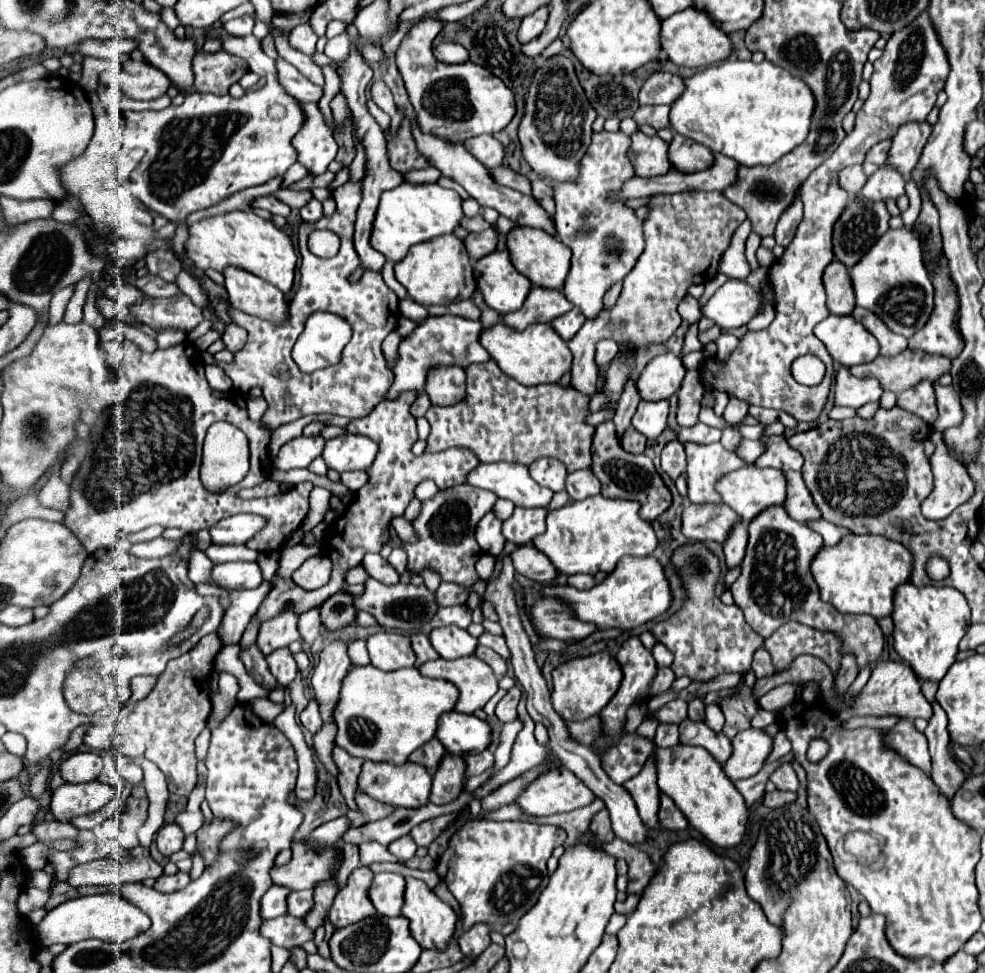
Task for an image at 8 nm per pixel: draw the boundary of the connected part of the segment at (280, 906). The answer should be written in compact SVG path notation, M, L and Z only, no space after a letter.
M272 885L266 895L260 899L260 917L266 921L266 919L274 919L274 917L280 917L286 913L286 907L284 907L284 899L288 897L290 891L284 891L284 887L276 887Z

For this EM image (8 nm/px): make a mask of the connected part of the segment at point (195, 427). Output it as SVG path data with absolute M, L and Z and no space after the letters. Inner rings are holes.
M124 341L124 349L124 359L140 359L140 367L148 367L148 379L144 379L140 387L134 387L134 391L138 391L136 399L128 395L128 405L112 407L112 419L116 419L116 447L108 447L108 463L100 463L96 439L88 441L82 467L70 485L70 509L66 511L64 525L72 529L84 549L92 553L102 547L112 547L118 533L136 533L150 525L178 527L192 535L200 529L208 529L222 517L254 513L266 519L266 527L246 545L262 553L282 549L286 535L294 533L308 515L308 495L314 485L310 482L296 484L293 490L276 495L280 499L266 497L244 501L236 497L240 489L254 487L268 477L270 431L262 421L252 421L248 417L244 395L214 391L204 377L200 353L194 347L190 349L188 343L142 353L134 343ZM186 349L190 349L190 357ZM142 387L154 389L154 395L160 395L160 399L150 399L152 391L144 391L140 397ZM216 421L236 425L250 441L250 471L246 479L222 493L210 493L198 479L204 433Z

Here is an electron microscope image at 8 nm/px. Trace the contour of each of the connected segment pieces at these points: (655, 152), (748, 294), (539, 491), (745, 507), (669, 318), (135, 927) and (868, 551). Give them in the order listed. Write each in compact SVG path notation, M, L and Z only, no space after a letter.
M644 133L632 135L632 161L636 163L636 175L640 177L654 177L666 175L672 169L668 159L670 143L662 141L660 137L646 137Z
M728 279L706 303L704 315L714 319L722 329L738 329L748 325L760 313L762 295L746 281Z
M480 463L466 477L466 483L496 493L518 507L548 507L552 491L544 489L530 477L528 467L518 463Z
M748 465L748 467L740 467L736 471L730 471L726 475L722 475L716 481L716 491L720 493L722 501L732 507L744 521L754 519L754 515L758 515L760 511L764 511L764 507L770 505L782 505L784 503L784 475L782 471L776 469L760 469L756 465Z
M684 191L674 195L656 195L650 201L650 215L644 221L644 237L646 237L646 249L640 255L636 267L630 271L628 277L624 277L624 287L620 291L620 297L612 309L602 309L598 317L588 319L584 327L578 331L576 337L568 341L568 347L574 355L572 359L572 387L576 387L582 393L594 395L596 393L596 363L594 363L594 351L596 343L602 339L614 339L614 341L630 341L636 347L642 345L660 345L668 341L670 335L680 327L682 319L678 315L678 303L688 293L690 285L708 283L718 273L718 263L724 251L730 245L730 237L736 231L736 227L746 219L746 213L742 207L730 203L722 191Z
M104 893L104 895L78 897L78 899L72 899L72 901L66 901L54 907L40 921L40 927L36 927L36 935L44 947L52 943L74 945L84 939L102 939L102 941L120 943L120 941L128 941L136 937L138 933L144 933L148 927L150 927L150 919L146 913L142 913L138 907L134 907L122 897Z
M846 535L834 547L822 547L810 563L810 571L820 589L820 599L832 603L840 613L864 613L888 617L898 585L910 579L912 555L902 543L882 535Z

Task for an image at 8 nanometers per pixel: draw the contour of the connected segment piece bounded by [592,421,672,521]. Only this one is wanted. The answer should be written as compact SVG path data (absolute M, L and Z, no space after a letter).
M612 421L600 423L596 427L596 433L592 437L592 471L602 483L602 495L604 497L616 497L616 499L630 499L638 501L640 517L646 521L654 521L670 507L670 491L662 483L660 475L654 469L654 463L646 455L632 455L622 449L620 439L616 435L616 425Z

